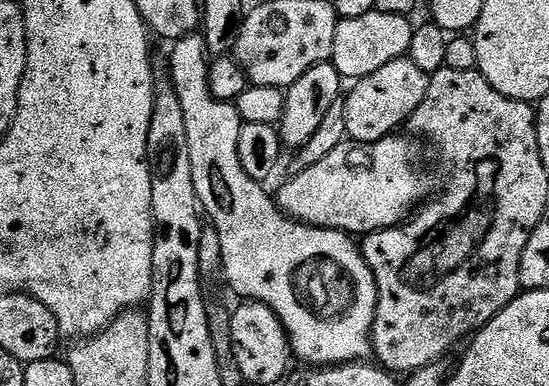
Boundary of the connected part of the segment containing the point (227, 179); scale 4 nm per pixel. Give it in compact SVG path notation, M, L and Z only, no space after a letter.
M186 36L171 48L174 49L170 52L168 79L180 100L180 110L184 112L188 158L192 162L192 186L196 186L198 202L208 217L209 227L220 238L222 271L225 283L230 283L229 291L242 296L238 298L243 301L270 307L290 337L291 353L306 363L303 365L333 366L369 361L372 356L370 331L374 325L378 291L359 245L353 244L350 241L353 239L345 232L314 228L311 224L291 220L278 207L275 197L262 189L265 187L259 181L244 174L244 166L240 166L242 115L233 103L218 100L210 92L210 64L204 36Z

